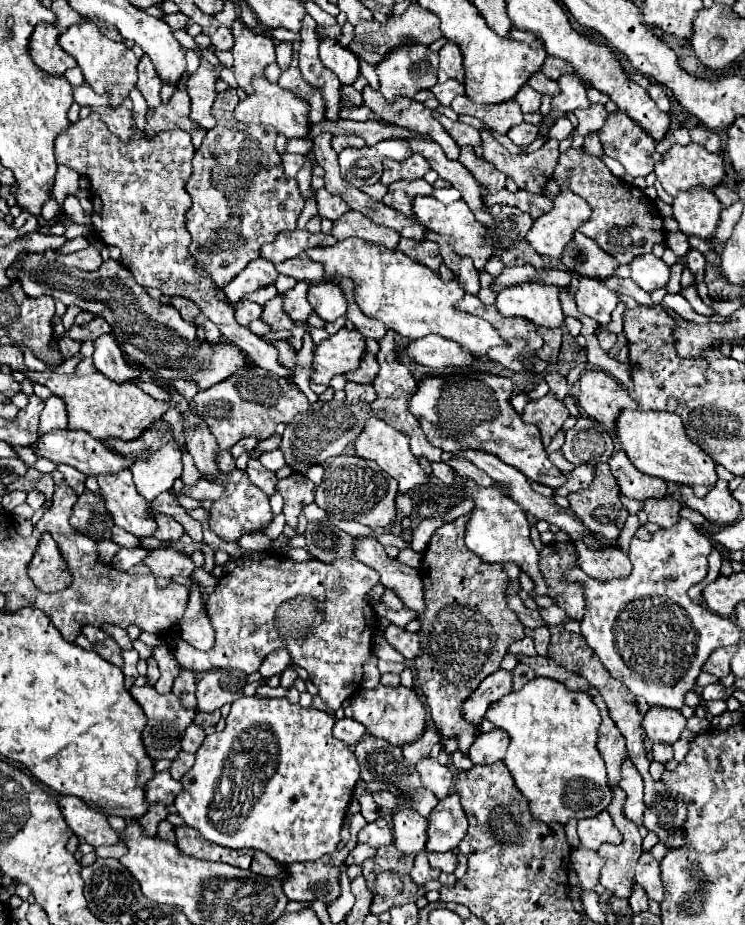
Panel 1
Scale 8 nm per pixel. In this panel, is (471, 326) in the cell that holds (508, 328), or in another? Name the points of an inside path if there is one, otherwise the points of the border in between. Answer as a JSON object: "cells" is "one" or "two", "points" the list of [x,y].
{"cells":"two","points":[[461,310],[489,321],[494,326],[494,329],[498,331],[499,336],[507,341],[507,347],[494,347]]}

